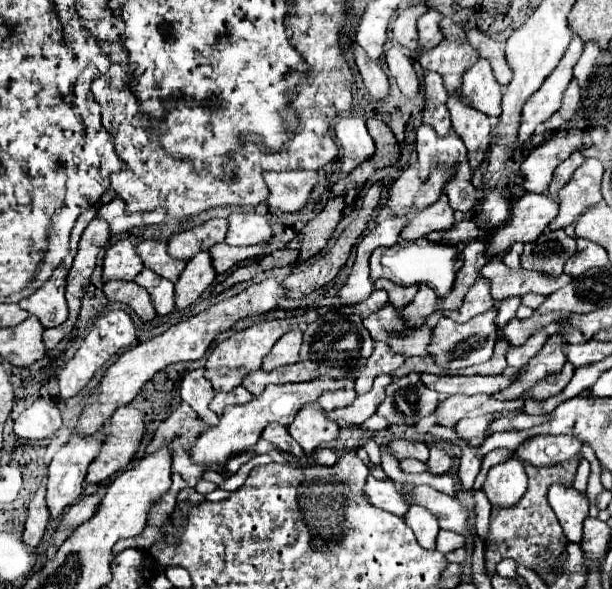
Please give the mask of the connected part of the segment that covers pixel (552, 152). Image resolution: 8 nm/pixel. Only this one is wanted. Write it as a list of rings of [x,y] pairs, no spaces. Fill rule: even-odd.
[[[566,135],[566,137],[552,137],[550,141],[538,145],[528,153],[520,171],[522,171],[522,185],[524,191],[530,193],[544,193],[550,185],[552,173],[558,163],[562,163],[570,153],[584,149],[580,135]]]

